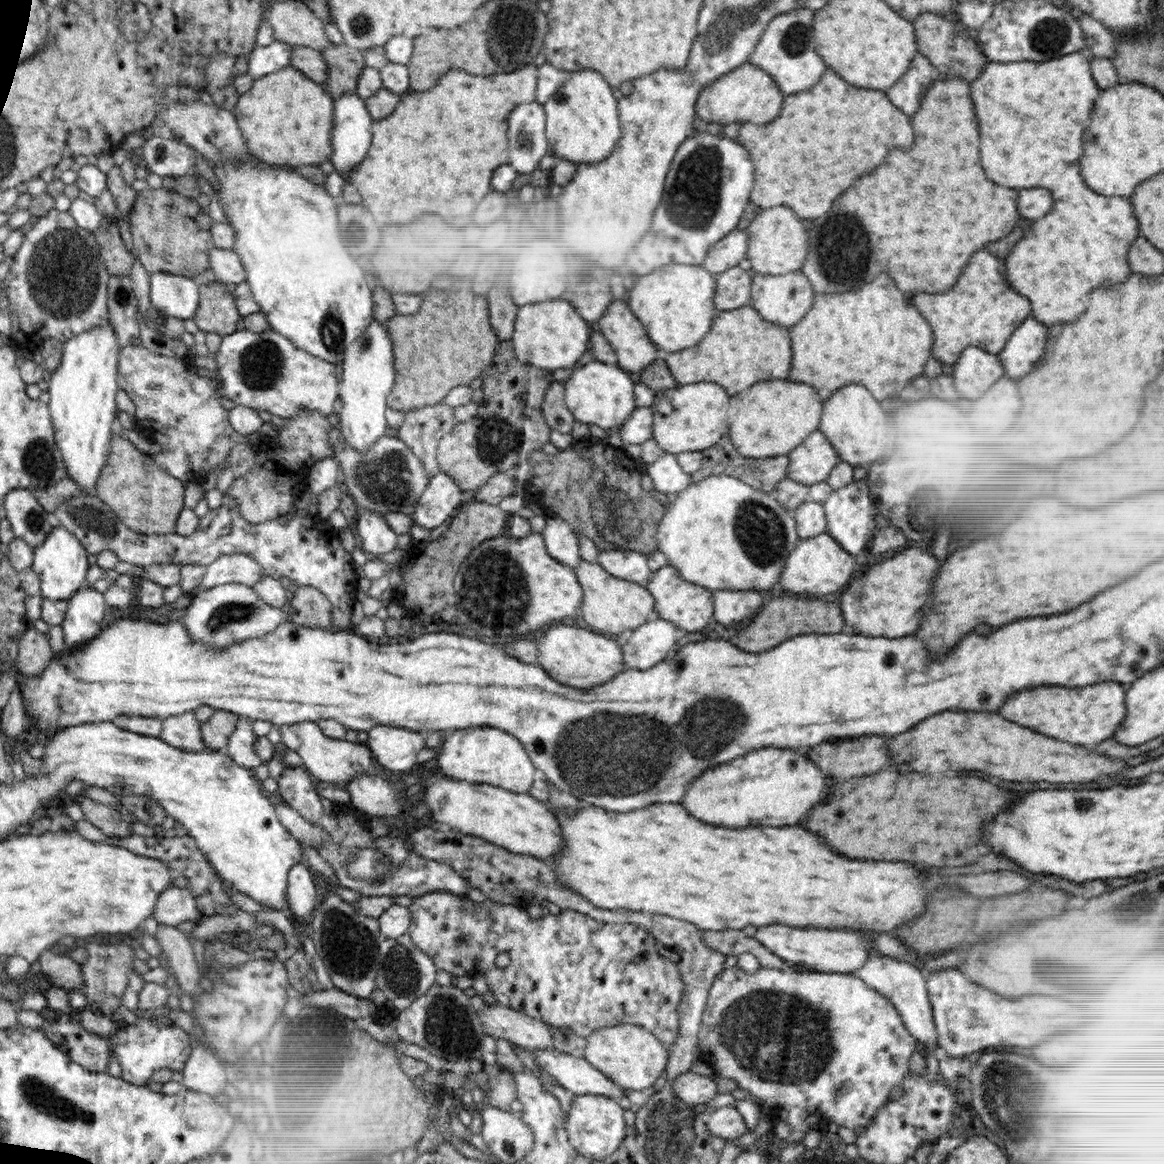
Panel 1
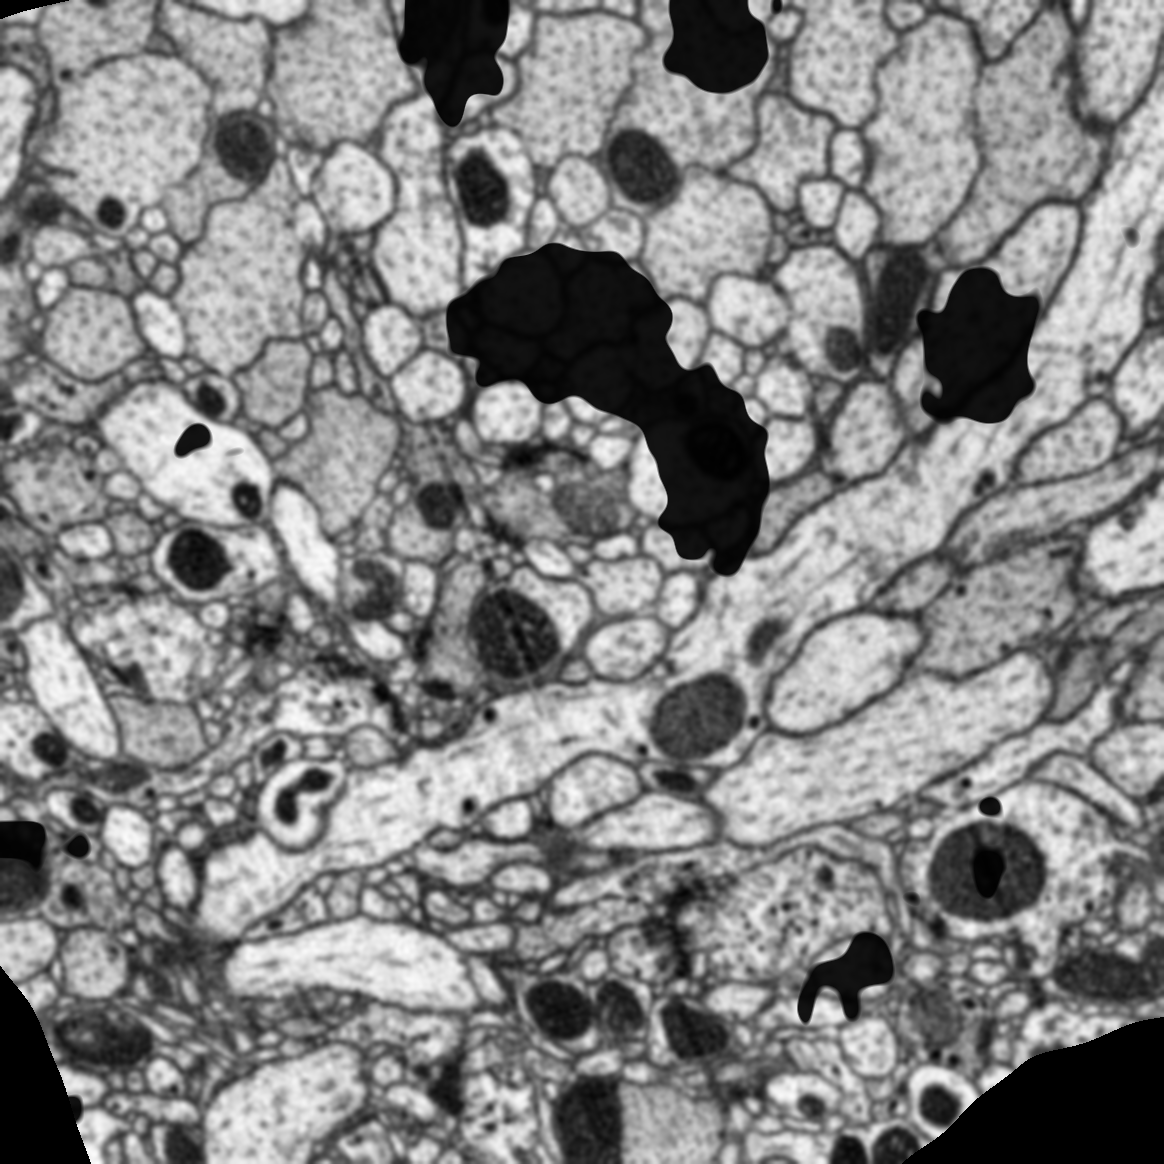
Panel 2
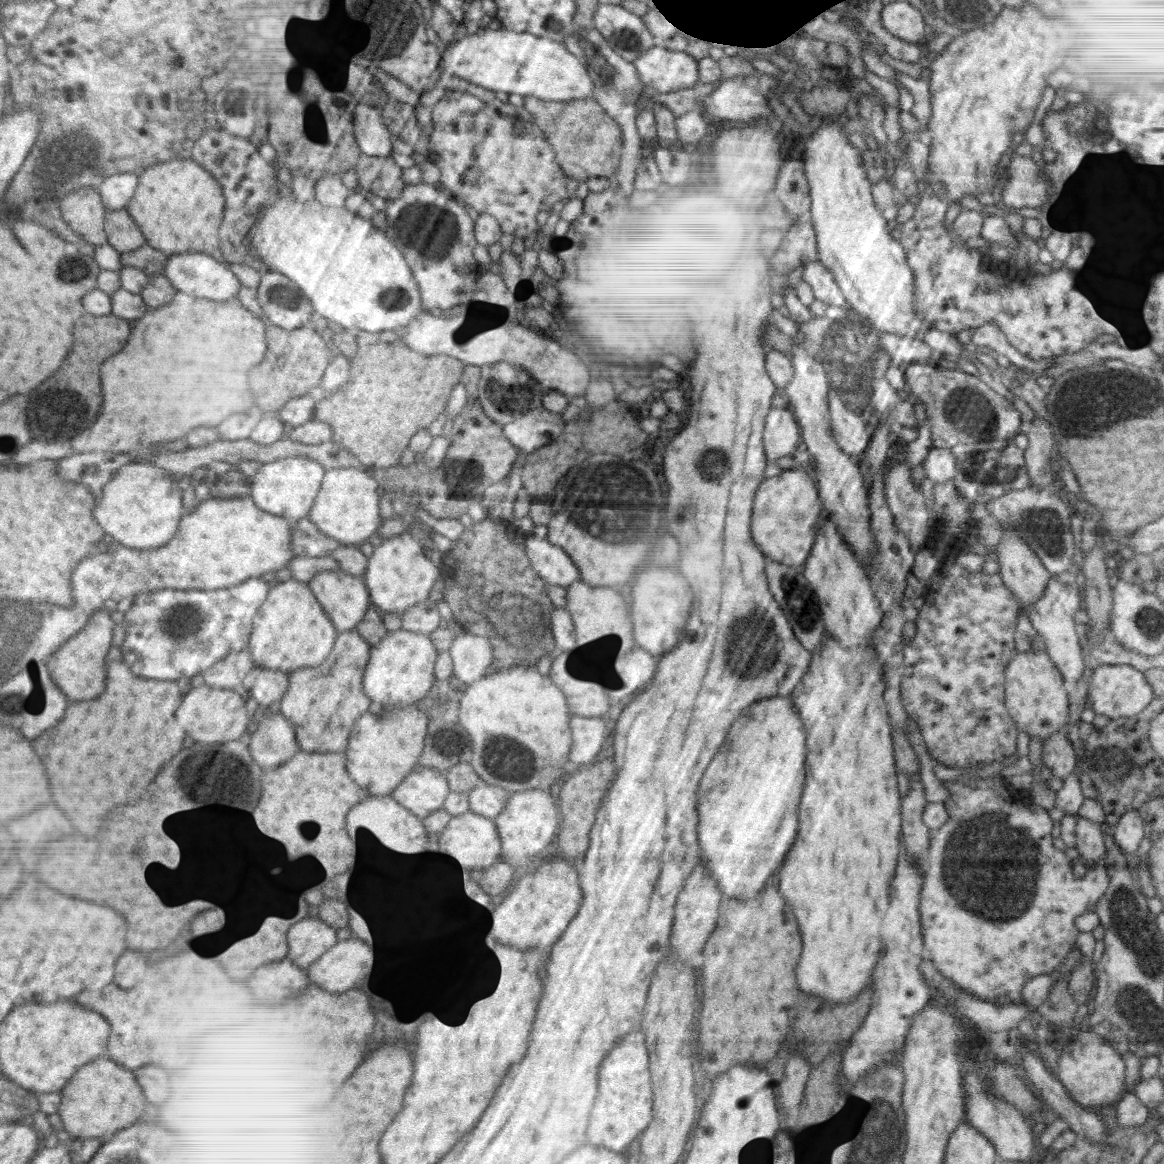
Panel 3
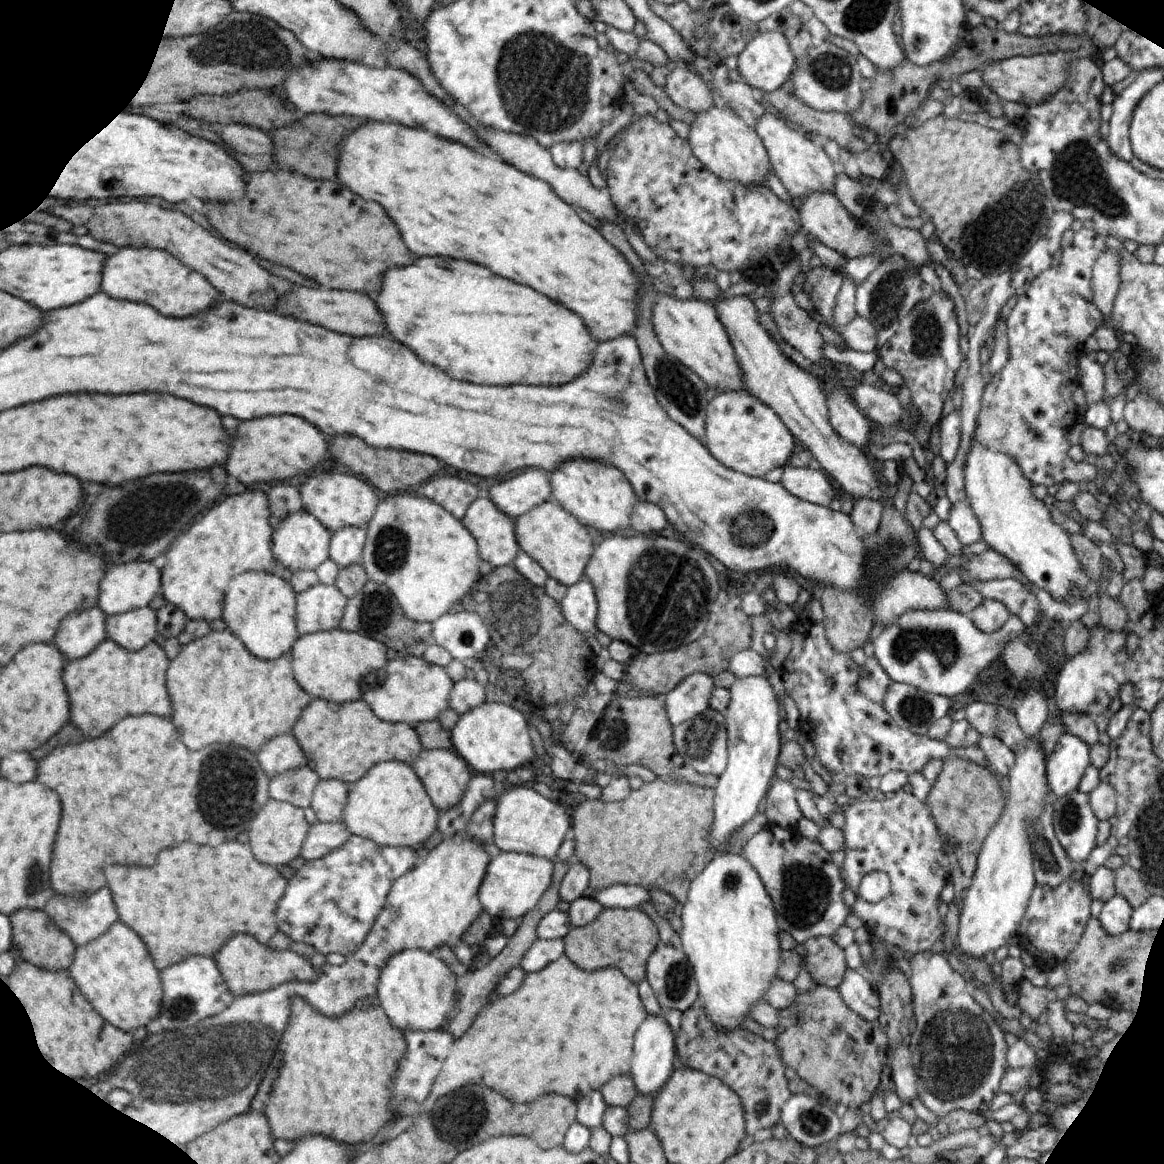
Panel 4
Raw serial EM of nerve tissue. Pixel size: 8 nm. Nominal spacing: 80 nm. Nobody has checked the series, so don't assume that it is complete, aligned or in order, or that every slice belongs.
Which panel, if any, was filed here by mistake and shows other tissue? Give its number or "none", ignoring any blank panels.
none

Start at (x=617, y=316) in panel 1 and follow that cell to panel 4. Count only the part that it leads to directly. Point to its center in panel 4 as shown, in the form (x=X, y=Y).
(x=445, y=778)

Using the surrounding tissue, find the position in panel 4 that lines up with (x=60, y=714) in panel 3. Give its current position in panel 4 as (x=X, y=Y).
(x=201, y=961)

